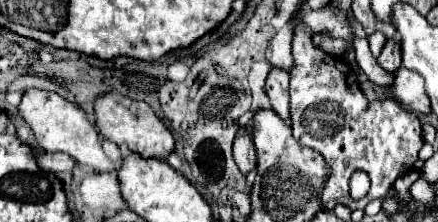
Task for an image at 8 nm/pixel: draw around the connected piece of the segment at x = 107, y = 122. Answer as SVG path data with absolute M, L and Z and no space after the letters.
M101 93L95 97L93 109L95 109L97 131L105 135L109 141L123 145L133 153L139 153L141 157L161 157L173 151L175 141L171 131L163 125L163 121L145 101L135 101L121 93Z

